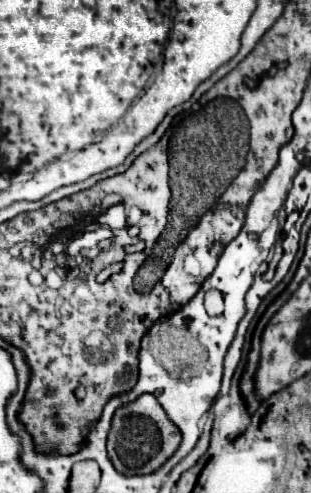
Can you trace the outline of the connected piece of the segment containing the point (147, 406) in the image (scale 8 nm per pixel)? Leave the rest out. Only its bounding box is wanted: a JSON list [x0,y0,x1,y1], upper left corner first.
[107,394,181,476]

